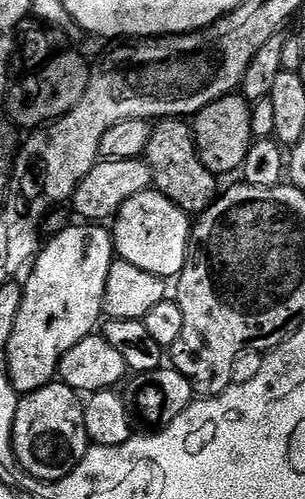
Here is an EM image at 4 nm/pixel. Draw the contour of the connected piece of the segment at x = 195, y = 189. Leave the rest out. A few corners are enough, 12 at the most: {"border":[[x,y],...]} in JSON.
{"border":[[164,118],[146,159],[155,187],[189,214],[218,195],[191,123]]}

